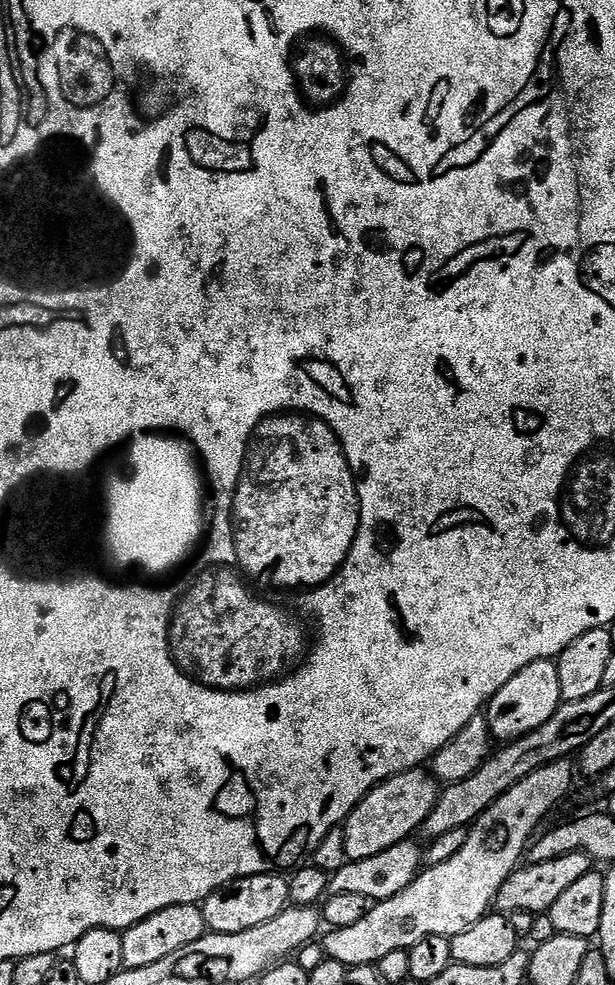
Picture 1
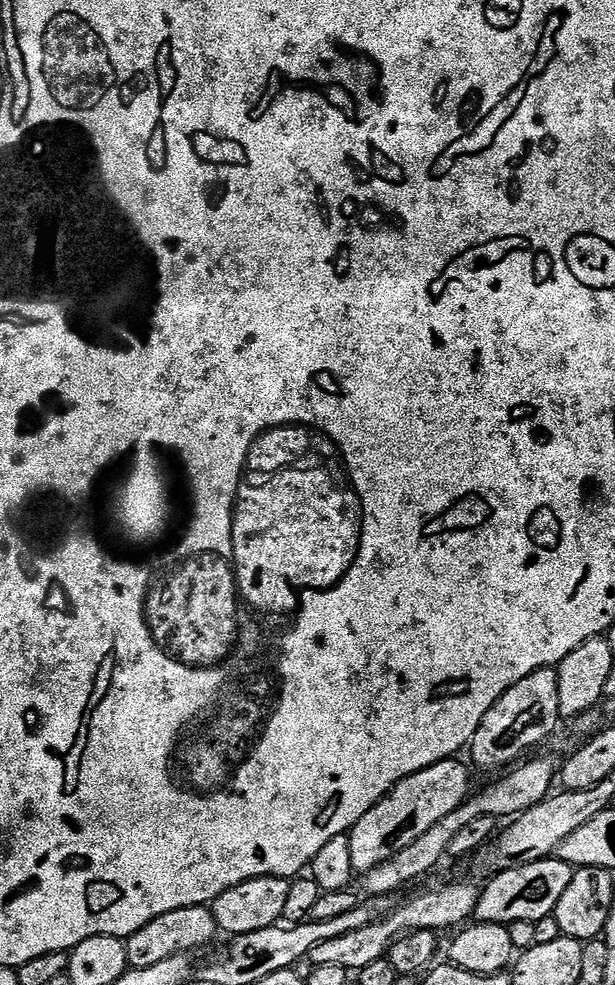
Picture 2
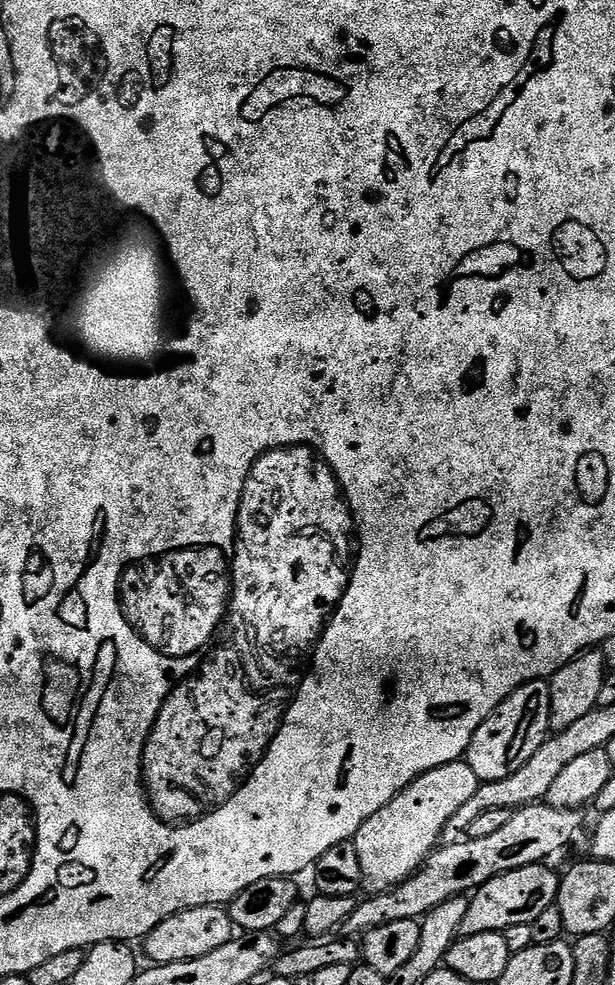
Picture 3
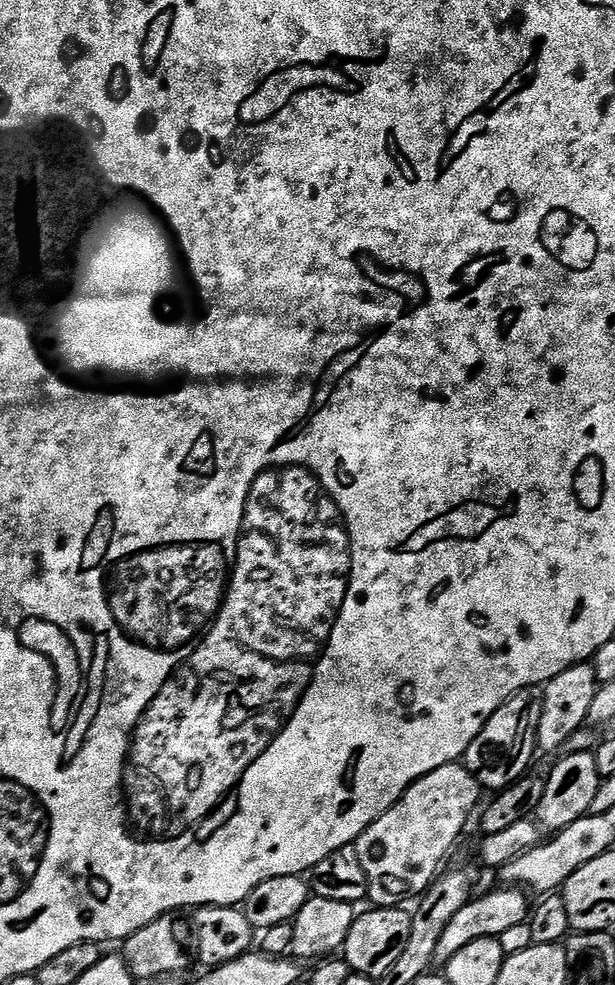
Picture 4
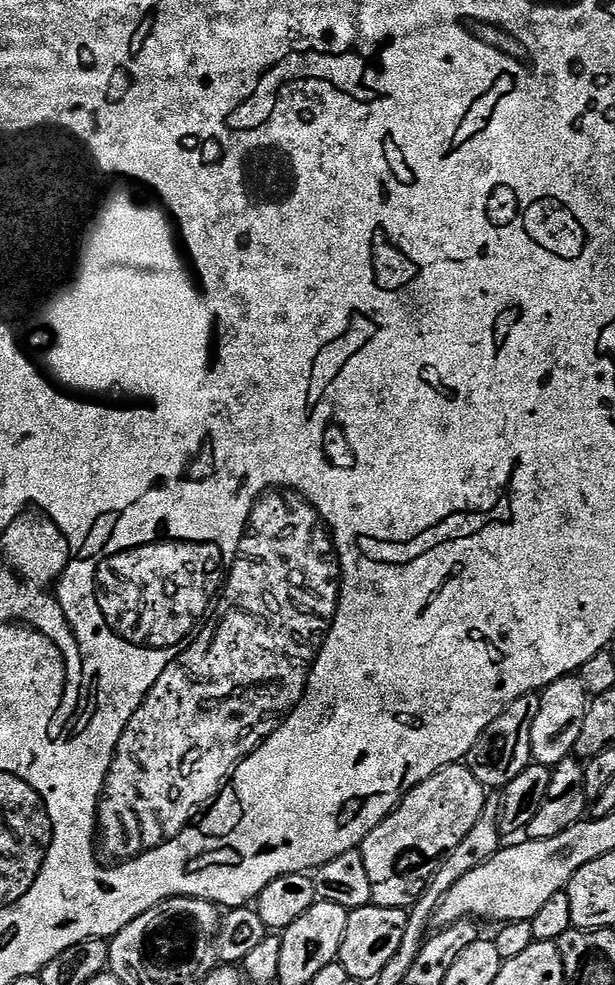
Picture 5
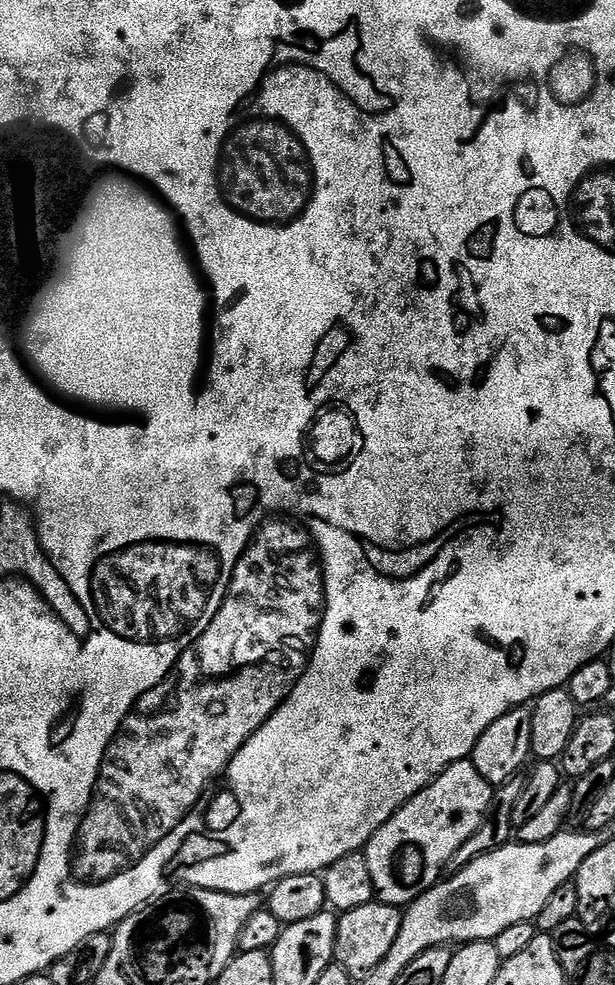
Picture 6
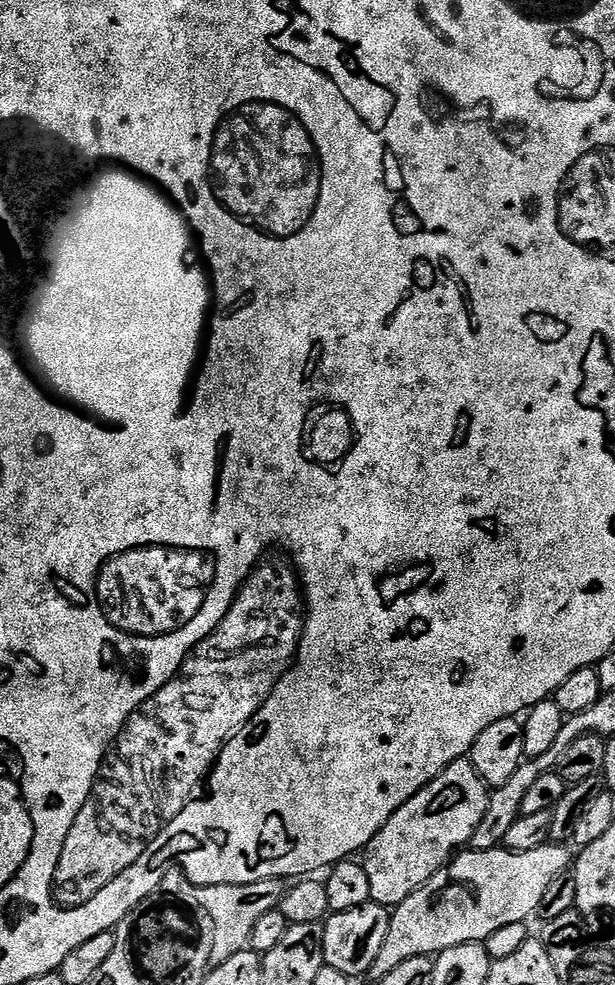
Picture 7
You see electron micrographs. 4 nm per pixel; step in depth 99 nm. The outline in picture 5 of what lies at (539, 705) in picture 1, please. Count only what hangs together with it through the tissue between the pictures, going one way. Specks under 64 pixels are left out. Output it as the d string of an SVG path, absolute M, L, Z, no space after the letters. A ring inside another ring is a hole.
M536 694L510 702L510 706L506 706L506 710L502 710L502 714L498 714L498 718L490 722L490 726L486 726L478 742L474 742L466 757L466 766L485 789L502 790L507 784L514 782L518 774L522 774L524 767L533 763L530 730L534 730L534 717L538 714L539 705L540 697Z

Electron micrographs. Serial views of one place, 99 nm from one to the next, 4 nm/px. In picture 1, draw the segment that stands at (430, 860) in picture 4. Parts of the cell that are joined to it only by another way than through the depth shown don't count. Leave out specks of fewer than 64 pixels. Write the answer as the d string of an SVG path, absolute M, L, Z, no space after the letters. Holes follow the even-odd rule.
M428 770L403 772L371 788L342 825L346 834L348 859L361 860L382 854L382 850L409 839L415 828L416 831L423 829L430 810L434 810L437 795L438 781Z

